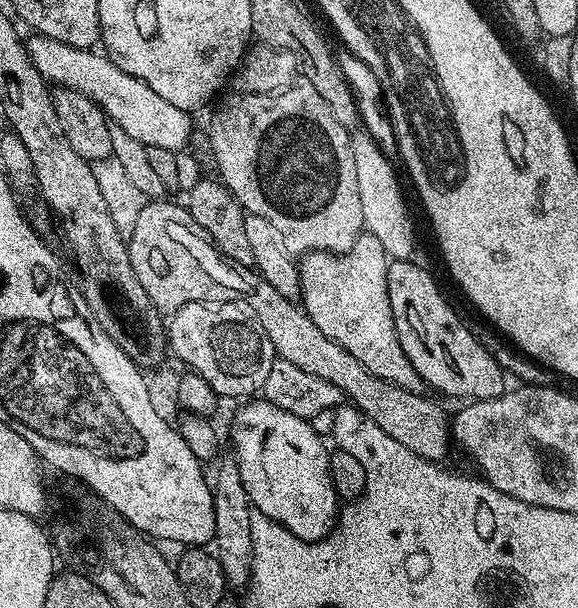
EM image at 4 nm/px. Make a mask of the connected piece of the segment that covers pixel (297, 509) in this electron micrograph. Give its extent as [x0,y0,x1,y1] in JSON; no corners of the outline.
[236,403,340,542]

